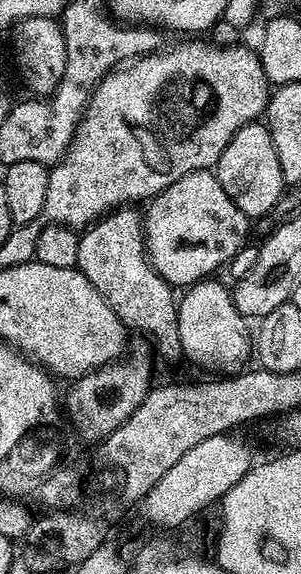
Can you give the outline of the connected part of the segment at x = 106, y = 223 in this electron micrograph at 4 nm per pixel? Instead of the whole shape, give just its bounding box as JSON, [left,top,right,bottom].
[76,208,182,361]

